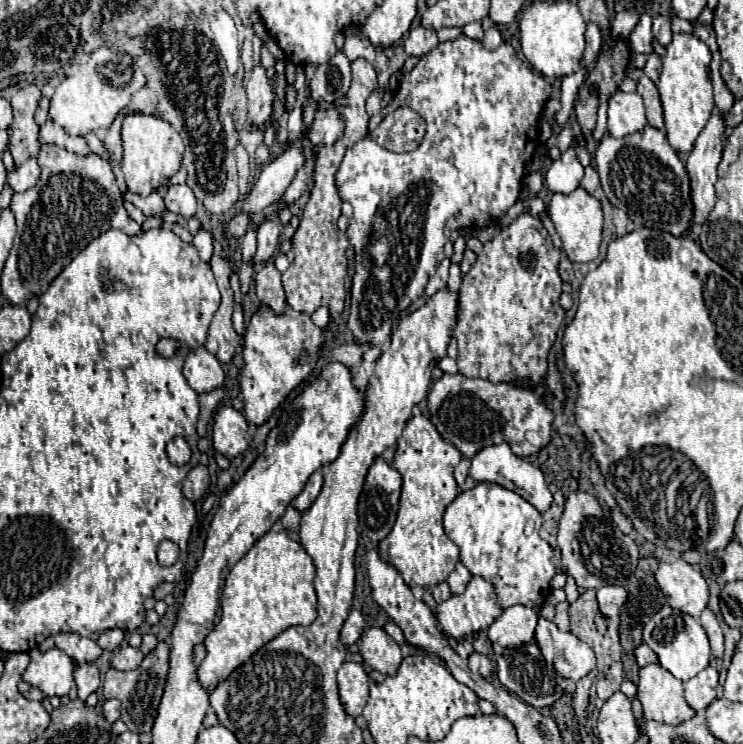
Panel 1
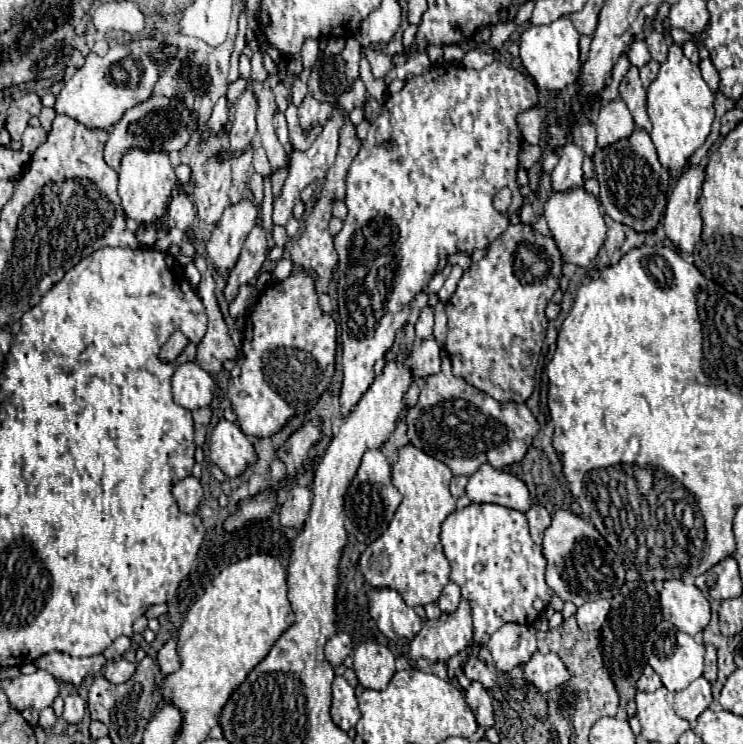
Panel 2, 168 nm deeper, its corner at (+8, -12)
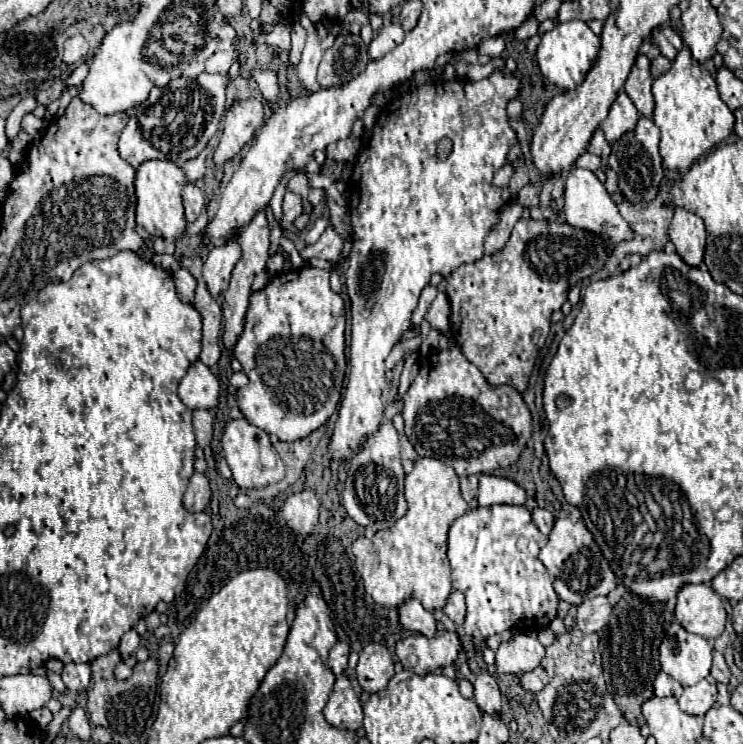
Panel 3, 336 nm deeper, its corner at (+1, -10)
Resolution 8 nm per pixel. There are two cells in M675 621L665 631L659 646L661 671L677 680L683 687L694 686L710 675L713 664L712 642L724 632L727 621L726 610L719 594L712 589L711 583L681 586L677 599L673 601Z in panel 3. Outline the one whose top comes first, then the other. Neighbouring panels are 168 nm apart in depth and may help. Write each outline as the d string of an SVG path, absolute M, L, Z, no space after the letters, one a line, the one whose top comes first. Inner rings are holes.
M686 583L679 589L673 604L676 604L676 607L673 606L675 621L691 634L698 634L713 642L724 632L727 612L711 583Z
M678 621L669 627L659 646L661 671L683 687L694 686L710 675L714 651L712 642L691 634Z

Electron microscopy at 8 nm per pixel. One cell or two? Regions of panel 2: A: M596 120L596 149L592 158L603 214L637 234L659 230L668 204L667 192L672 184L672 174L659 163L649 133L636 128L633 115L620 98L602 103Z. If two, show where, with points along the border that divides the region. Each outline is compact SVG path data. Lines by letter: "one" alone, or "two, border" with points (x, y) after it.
A: two, border (636, 128), (627, 137), (603, 147), (596, 147)

